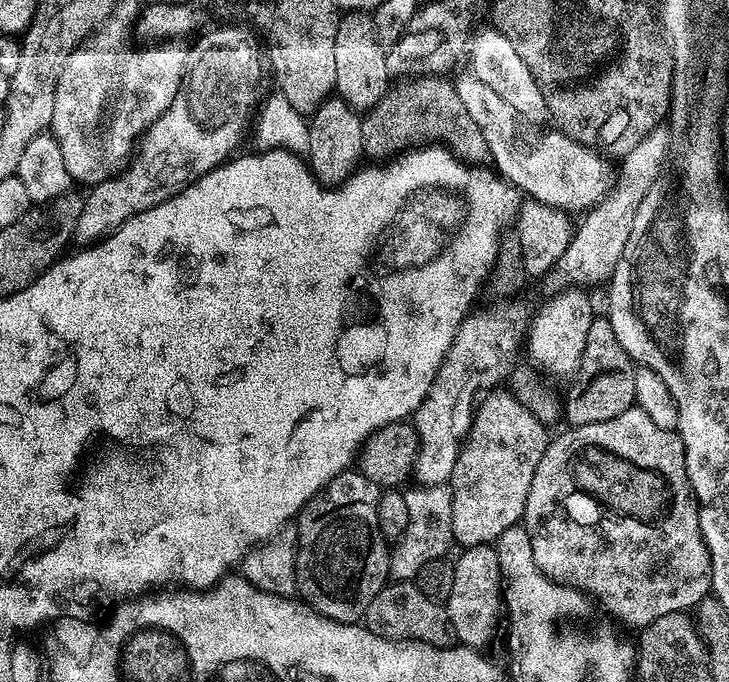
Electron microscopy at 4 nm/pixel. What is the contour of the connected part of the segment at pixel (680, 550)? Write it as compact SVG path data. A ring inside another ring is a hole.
M638 406L627 408L625 412L606 418L604 422L577 424L567 430L569 432L562 433L557 440L556 437L549 439L546 454L542 454L542 462L538 462L538 470L534 470L534 478L530 478L530 490L526 494L522 523L526 534L530 534L530 550L534 550L534 562L538 570L542 570L547 580L553 580L556 584L568 584L587 594L614 619L621 620L626 627L636 628L635 630L647 628L666 614L695 609L712 592L712 566L707 542L700 529L700 510L686 472L684 443L680 433L658 426L658 422L654 422L654 418L650 418L650 414L646 414Z

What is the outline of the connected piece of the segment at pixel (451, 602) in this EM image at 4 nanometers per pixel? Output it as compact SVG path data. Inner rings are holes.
M479 544L466 548L454 566L454 586L446 601L456 640L463 647L487 649L500 620L500 588L502 592L502 571L495 547Z

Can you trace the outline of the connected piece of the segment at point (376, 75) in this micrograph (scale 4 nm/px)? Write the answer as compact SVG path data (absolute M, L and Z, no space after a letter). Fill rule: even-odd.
M345 11L338 22L338 34L334 34L334 63L336 79L335 95L357 110L373 108L387 94L390 87L390 73L386 66L386 50L377 42L376 27L368 12Z

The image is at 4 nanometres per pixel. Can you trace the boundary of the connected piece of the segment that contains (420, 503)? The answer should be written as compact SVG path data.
M448 484L434 486L412 486L404 492L410 522L406 530L391 545L388 558L388 575L396 582L415 581L418 570L426 562L444 557L452 539L452 489Z

